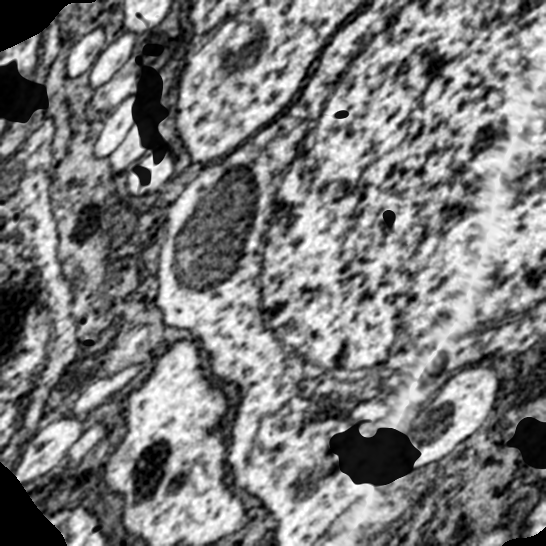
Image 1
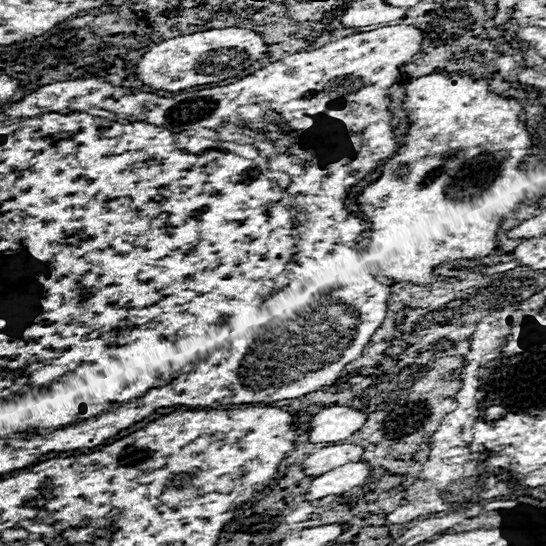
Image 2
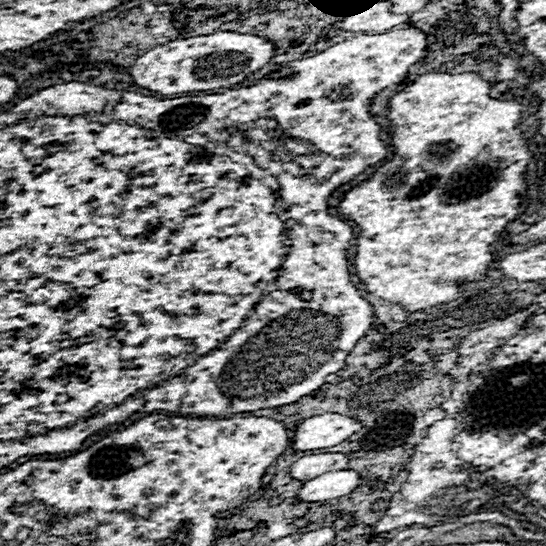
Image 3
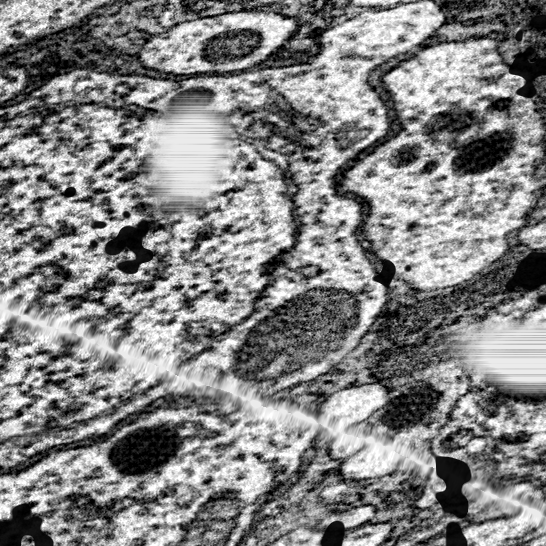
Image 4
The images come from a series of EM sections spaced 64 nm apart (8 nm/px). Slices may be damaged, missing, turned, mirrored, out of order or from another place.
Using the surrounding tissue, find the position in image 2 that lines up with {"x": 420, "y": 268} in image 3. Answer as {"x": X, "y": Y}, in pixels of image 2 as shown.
{"x": 439, "y": 253}

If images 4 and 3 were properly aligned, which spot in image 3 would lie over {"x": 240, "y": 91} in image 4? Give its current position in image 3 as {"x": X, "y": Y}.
{"x": 234, "y": 108}

